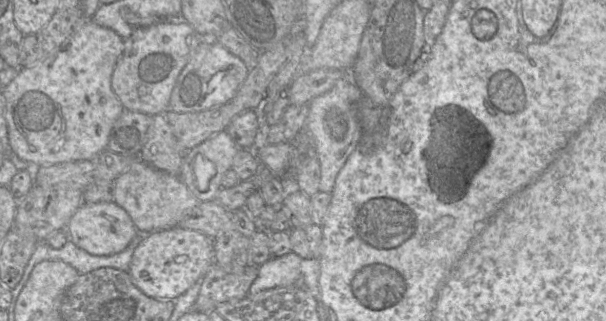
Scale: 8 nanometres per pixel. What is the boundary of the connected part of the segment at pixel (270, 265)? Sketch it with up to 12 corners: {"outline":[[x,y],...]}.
{"outline":[[292,251],[258,266],[247,295],[303,279],[322,303],[318,259]]}

